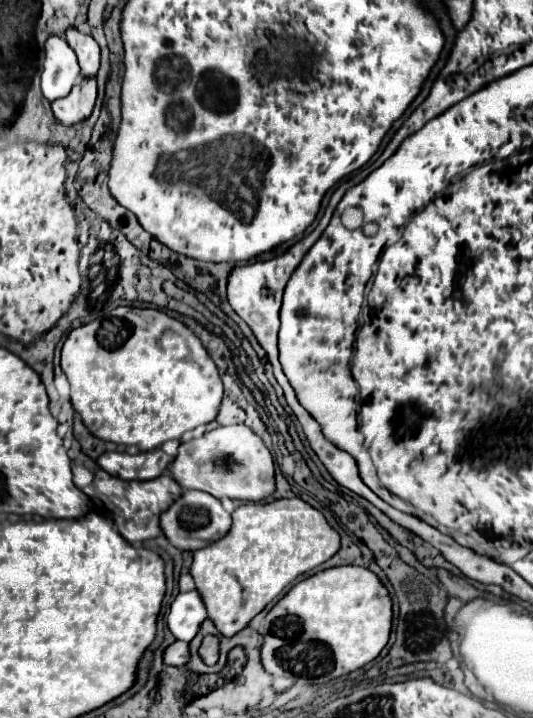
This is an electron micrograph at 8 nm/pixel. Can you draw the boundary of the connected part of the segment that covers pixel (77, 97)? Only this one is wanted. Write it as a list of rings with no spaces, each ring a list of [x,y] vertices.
[[[82,78],[74,84],[72,92],[66,98],[52,102],[52,112],[62,124],[78,124],[86,120],[96,102],[96,78]]]

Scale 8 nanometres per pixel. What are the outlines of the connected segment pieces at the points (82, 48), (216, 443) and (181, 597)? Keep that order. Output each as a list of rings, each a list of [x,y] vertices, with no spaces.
[[[68,28],[66,40],[78,56],[82,76],[94,76],[100,66],[100,48],[98,48],[96,40],[78,28]]]
[[[244,424],[220,426],[200,438],[182,442],[178,456],[170,464],[170,474],[182,488],[204,490],[214,498],[260,502],[276,490],[272,454],[262,438]]]
[[[196,590],[182,592],[176,596],[176,600],[170,606],[168,628],[176,636],[176,640],[190,642],[206,618],[208,614],[202,596],[198,596]]]

